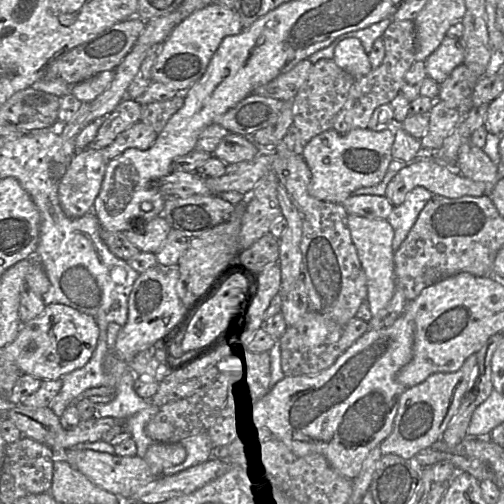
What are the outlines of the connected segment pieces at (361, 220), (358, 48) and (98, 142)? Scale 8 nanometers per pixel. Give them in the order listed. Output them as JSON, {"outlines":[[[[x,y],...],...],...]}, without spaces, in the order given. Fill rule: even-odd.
{"outlines":[[[[349,215],[348,227],[357,255],[366,275],[367,301],[372,316],[378,314],[392,299],[396,289],[394,274],[394,253],[392,241],[394,230],[387,219],[371,219],[363,216]]],[[[347,38],[339,42],[333,60],[355,78],[363,77],[372,70],[368,54],[358,38]]],[[[125,98],[120,104],[104,119],[94,140],[87,148],[103,150],[109,146],[116,137],[140,121],[142,106],[131,98]]]]}

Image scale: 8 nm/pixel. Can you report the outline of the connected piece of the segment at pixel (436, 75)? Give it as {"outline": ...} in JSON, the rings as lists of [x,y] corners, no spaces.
{"outline":[[[445,36],[440,46],[425,60],[427,76],[438,84],[443,83],[463,63],[464,55],[461,37]]]}

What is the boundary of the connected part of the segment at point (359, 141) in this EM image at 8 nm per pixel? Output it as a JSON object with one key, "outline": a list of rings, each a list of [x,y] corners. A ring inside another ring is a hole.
{"outline":[[[394,126],[383,131],[356,128],[346,133],[337,132],[332,128],[315,136],[303,148],[299,148],[311,171],[311,181],[309,183],[310,195],[322,201],[342,204],[355,190],[380,183],[393,160],[392,145],[394,140]]]}

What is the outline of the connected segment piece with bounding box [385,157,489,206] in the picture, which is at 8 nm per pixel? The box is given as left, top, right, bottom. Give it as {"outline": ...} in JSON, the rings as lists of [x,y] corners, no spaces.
{"outline":[[[423,157],[413,160],[406,167],[401,169],[389,182],[386,187],[386,197],[394,205],[401,205],[415,187],[422,186],[429,190],[433,195],[440,195],[447,198],[460,198],[463,196],[481,197],[488,195],[489,185],[483,182],[476,182],[458,173],[457,169],[440,165],[431,157]]]}

